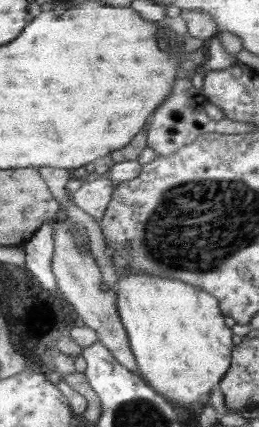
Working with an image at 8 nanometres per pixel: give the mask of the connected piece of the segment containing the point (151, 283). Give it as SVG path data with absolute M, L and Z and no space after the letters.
M128 274L120 276L114 286L116 309L126 329L130 348L135 356L141 377L167 401L176 400L182 406L191 408L200 396L212 392L221 378L228 372L231 352L238 340L234 340L232 329L225 324L225 317L218 299L212 294L196 290L184 282L158 278L148 274Z

